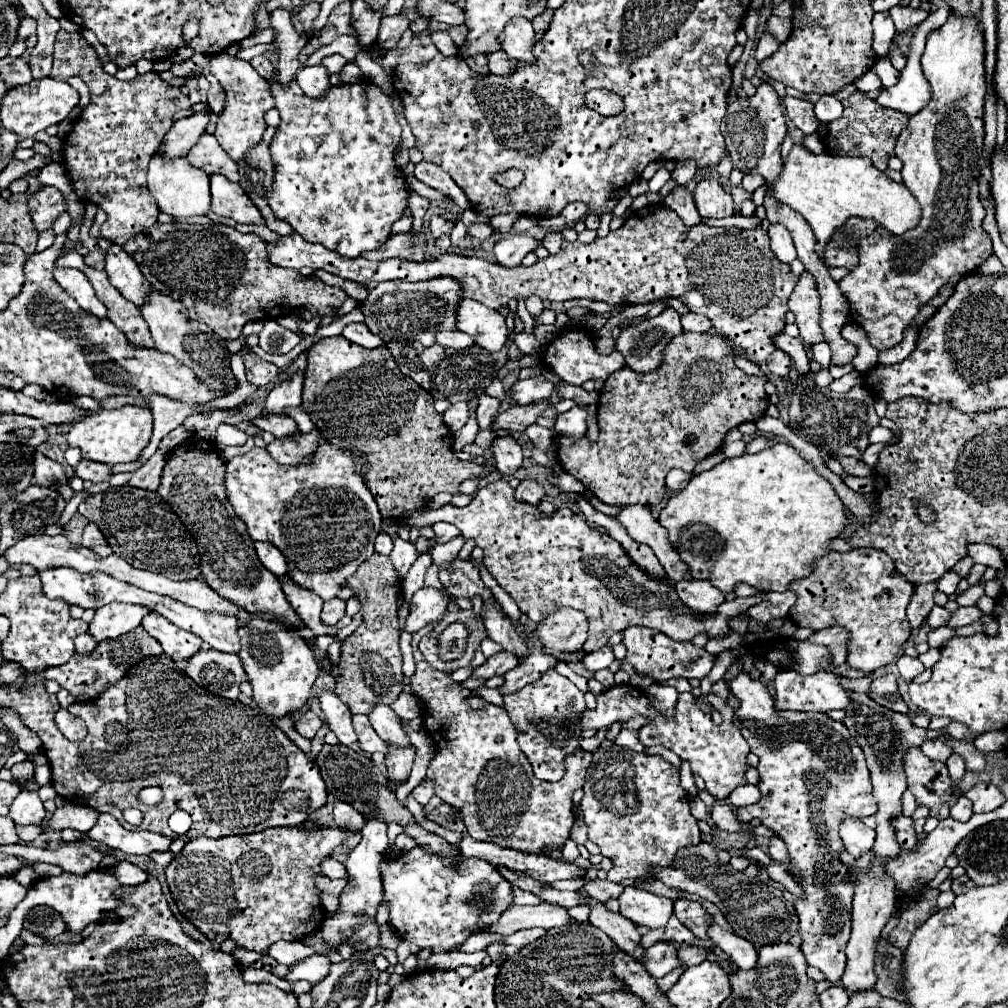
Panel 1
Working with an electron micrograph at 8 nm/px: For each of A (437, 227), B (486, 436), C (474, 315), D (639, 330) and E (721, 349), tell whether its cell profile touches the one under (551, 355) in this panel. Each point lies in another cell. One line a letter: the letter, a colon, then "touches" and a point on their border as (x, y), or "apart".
A: apart
B: apart
C: apart
D: touches (621, 355)
E: touches (614, 371)

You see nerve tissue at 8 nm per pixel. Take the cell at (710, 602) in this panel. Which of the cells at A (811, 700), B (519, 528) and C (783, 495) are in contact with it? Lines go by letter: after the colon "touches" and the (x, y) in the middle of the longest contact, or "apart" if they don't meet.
A: apart
B: touches (690, 607)
C: touches (710, 584)

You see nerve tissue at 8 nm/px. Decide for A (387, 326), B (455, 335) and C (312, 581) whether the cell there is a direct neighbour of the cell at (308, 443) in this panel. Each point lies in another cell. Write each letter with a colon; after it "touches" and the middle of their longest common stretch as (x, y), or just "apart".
A: apart
B: apart
C: touches (290, 464)

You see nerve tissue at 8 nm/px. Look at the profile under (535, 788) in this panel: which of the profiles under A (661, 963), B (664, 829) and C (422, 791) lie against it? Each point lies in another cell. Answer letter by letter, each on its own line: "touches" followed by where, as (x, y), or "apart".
A: apart
B: touches (587, 770)
C: touches (433, 783)

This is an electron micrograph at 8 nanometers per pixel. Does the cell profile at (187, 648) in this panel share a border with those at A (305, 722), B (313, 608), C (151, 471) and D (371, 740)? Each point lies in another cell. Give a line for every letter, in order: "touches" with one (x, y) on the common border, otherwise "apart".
A: apart
B: apart
C: apart
D: apart

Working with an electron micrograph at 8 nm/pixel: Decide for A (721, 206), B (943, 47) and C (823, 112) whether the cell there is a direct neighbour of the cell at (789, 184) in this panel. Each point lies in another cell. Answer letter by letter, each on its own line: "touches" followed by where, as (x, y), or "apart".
A: apart
B: touches (920, 217)
C: apart

